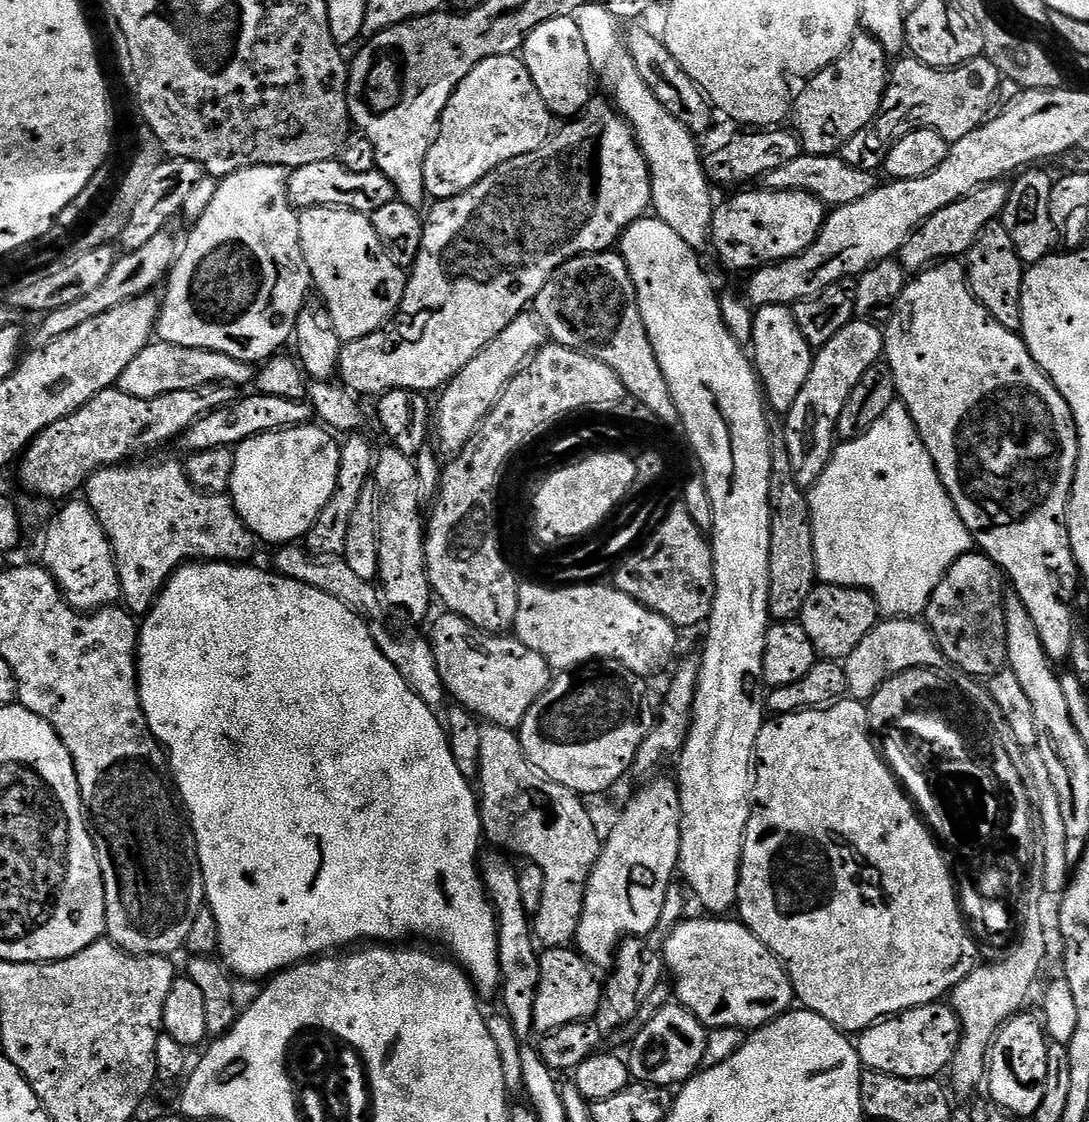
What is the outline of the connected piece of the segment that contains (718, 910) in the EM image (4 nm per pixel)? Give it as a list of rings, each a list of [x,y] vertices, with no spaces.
[[[641,218],[631,224],[621,235],[618,241],[618,251],[621,258],[626,262],[629,272],[632,274],[632,281],[636,287],[636,297],[640,303],[640,313],[642,322],[646,326],[646,334],[654,346],[654,354],[666,382],[670,386],[670,394],[674,398],[674,406],[680,415],[679,423],[684,424],[684,432],[688,435],[687,443],[690,448],[716,448],[716,452],[708,452],[708,460],[716,460],[716,464],[724,464],[724,468],[712,468],[712,472],[720,472],[720,496],[724,500],[716,500],[716,507],[713,508],[713,524],[710,531],[710,543],[712,545],[712,557],[714,558],[714,578],[716,579],[716,597],[712,607],[712,615],[706,621],[708,637],[704,640],[704,656],[700,660],[700,685],[696,688],[696,710],[692,717],[692,728],[688,732],[688,740],[684,744],[683,750],[678,757],[680,763],[680,776],[678,775],[678,787],[680,790],[680,805],[684,821],[680,824],[680,863],[678,865],[679,875],[684,875],[684,880],[688,883],[687,891],[700,899],[700,904],[708,914],[728,914],[736,908],[736,895],[738,894],[738,882],[740,881],[740,863],[742,862],[742,850],[744,849],[744,835],[748,819],[752,813],[752,790],[754,787],[754,757],[756,754],[756,739],[760,733],[760,727],[766,723],[766,696],[762,689],[761,681],[764,679],[764,651],[766,650],[766,634],[770,627],[768,587],[771,580],[768,577],[768,539],[771,536],[771,508],[768,505],[768,491],[770,490],[771,476],[771,442],[768,439],[766,419],[763,412],[766,407],[765,397],[762,395],[762,385],[758,379],[758,373],[750,359],[749,353],[740,349],[740,340],[732,336],[730,330],[723,322],[722,310],[720,309],[720,299],[718,292],[712,289],[712,284],[708,281],[708,276],[704,273],[704,268],[700,265],[700,260],[693,248],[674,234],[666,222],[651,218]]]

